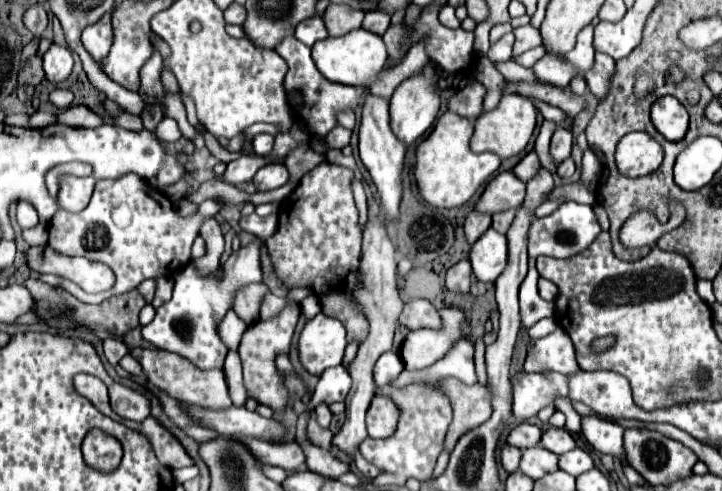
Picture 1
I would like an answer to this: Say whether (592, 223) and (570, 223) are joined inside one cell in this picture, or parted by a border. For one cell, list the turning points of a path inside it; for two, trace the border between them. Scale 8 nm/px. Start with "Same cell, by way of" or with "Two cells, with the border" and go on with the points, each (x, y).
Same cell, by way of (582, 225)

